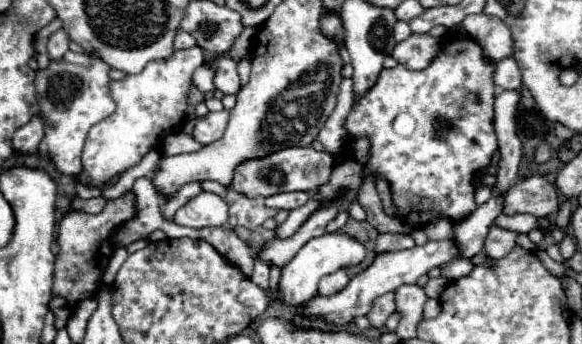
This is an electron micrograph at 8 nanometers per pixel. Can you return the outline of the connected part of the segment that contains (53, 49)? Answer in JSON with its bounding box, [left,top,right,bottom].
[48,29,70,59]

